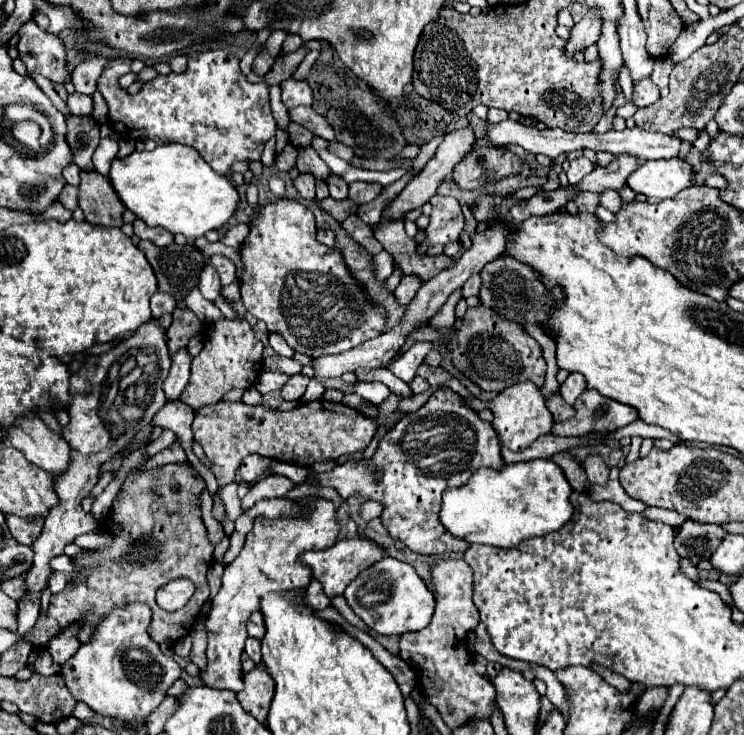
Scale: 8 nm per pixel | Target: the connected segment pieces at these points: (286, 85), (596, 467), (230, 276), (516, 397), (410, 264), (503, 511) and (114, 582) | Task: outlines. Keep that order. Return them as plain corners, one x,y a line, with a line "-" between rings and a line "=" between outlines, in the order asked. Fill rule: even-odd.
287,79
279,87
281,87
281,101
283,101
283,105
287,109
299,107
299,105
311,105
313,103
311,87
307,85
307,81
=
587,455
583,459
583,469
587,473
587,479
591,483
607,483
609,477
609,467
605,465
605,461
599,455
=
213,255
209,261
215,265
215,269
221,277
221,285
229,285
229,283
237,281
237,267
231,259
227,259
223,255
=
521,381
515,383
511,387
507,387
505,391
501,391
493,401
481,401
480,399
466,399
464,401
468,407
476,411
482,409
490,409
495,415
493,427
501,439
501,445
511,449
511,451
523,451
527,449
537,437
551,433
553,427
553,417
549,413
549,409
545,407
545,397
539,391
539,387
531,381
=
389,221
375,231
375,239
383,245
387,253
393,255
395,267
403,271
403,275
415,275
421,279
421,283
435,277
439,271
453,265
451,257
447,255
419,255
417,245
413,239
407,237
403,229
403,221
=
551,459
505,465
503,469
483,467
471,479
455,489
443,491
439,523
467,543
491,547
515,547
519,541
557,531
571,519
571,487
563,471
=
189,461
141,471
141,475
117,495
111,511
103,519
107,531
115,537
113,543
71,557
79,567
77,577
59,595
51,597
47,611
39,613
33,629
27,631
23,639
31,643
35,651
41,651
55,635
77,623
81,625
77,639
89,643
95,623
113,607
131,601
147,603
153,609
149,635
155,643
173,645
177,639
185,637
193,629
201,605
209,599
205,573
213,559
213,545
207,539
207,529
201,519
199,497
203,489
205,481
191,473
-
173,487
179,487
179,491
173,491
-
177,577
191,579
195,593
181,611
167,613
157,607
155,591

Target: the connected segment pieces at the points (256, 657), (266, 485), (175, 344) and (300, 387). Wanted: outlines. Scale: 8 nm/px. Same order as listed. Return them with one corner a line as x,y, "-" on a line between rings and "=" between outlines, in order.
247,639
245,641
245,653
259,665
261,663
261,647
259,647
259,639
=
269,475
267,479
259,481
255,487
249,489
249,493
241,499
241,505
243,509
251,509
259,499
271,499
271,497
283,497
289,489
293,489
293,481
289,481
287,477
283,475
=
175,309
173,311
173,323
167,329
167,345
169,345
169,355
175,355
179,349
185,349
189,339
193,335
199,333
201,329
201,321
197,319
197,315
191,309
=
293,375
293,377
289,377
289,381
283,385
283,391
281,391
283,399
285,401
299,401
303,397
309,381
311,379
307,375

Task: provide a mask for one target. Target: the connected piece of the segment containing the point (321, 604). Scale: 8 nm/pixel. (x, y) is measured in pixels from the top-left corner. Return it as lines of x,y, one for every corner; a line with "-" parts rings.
311,579
311,583
309,583
307,593
305,593
305,599
317,611
321,611
321,609
325,609
325,607
331,605
331,599
323,593
323,585
319,581
315,581
315,579

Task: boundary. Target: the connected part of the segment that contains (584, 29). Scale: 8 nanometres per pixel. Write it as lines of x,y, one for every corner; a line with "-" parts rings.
587,11
579,23
571,29
571,39
567,43
567,55
575,55
575,51
585,51
587,45
597,43
601,35
601,15
595,11

